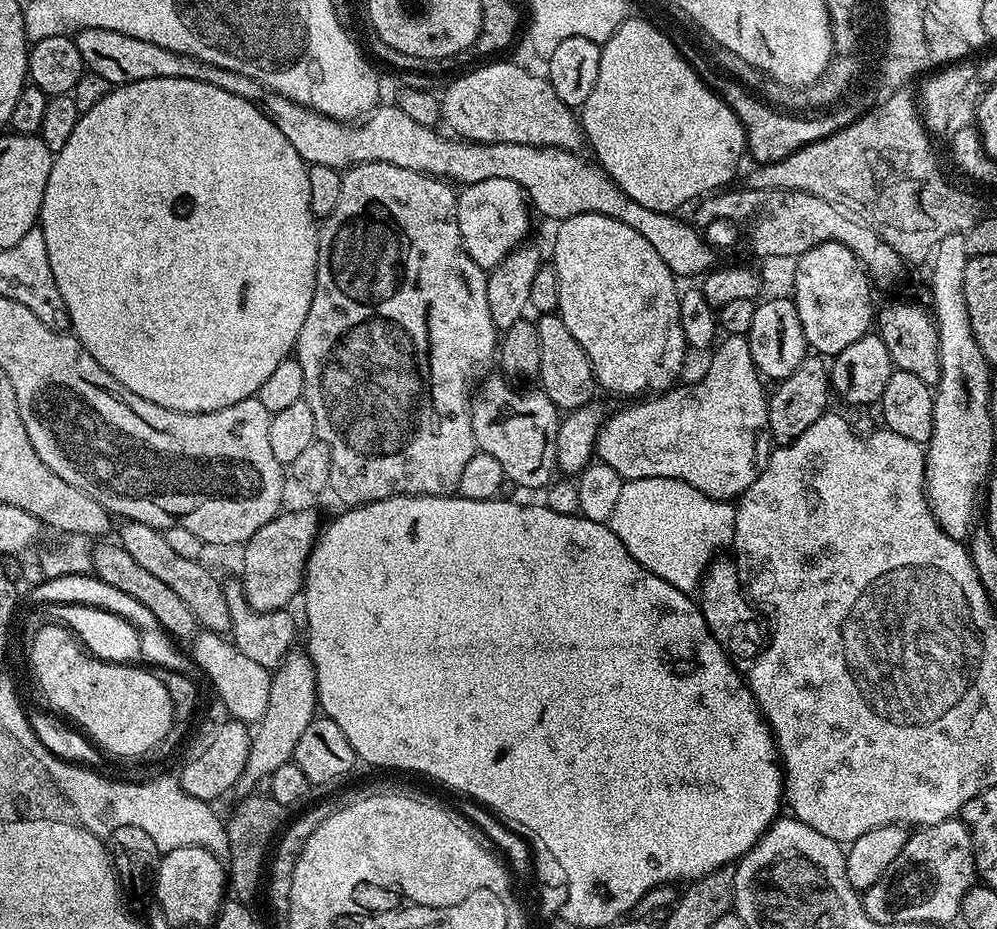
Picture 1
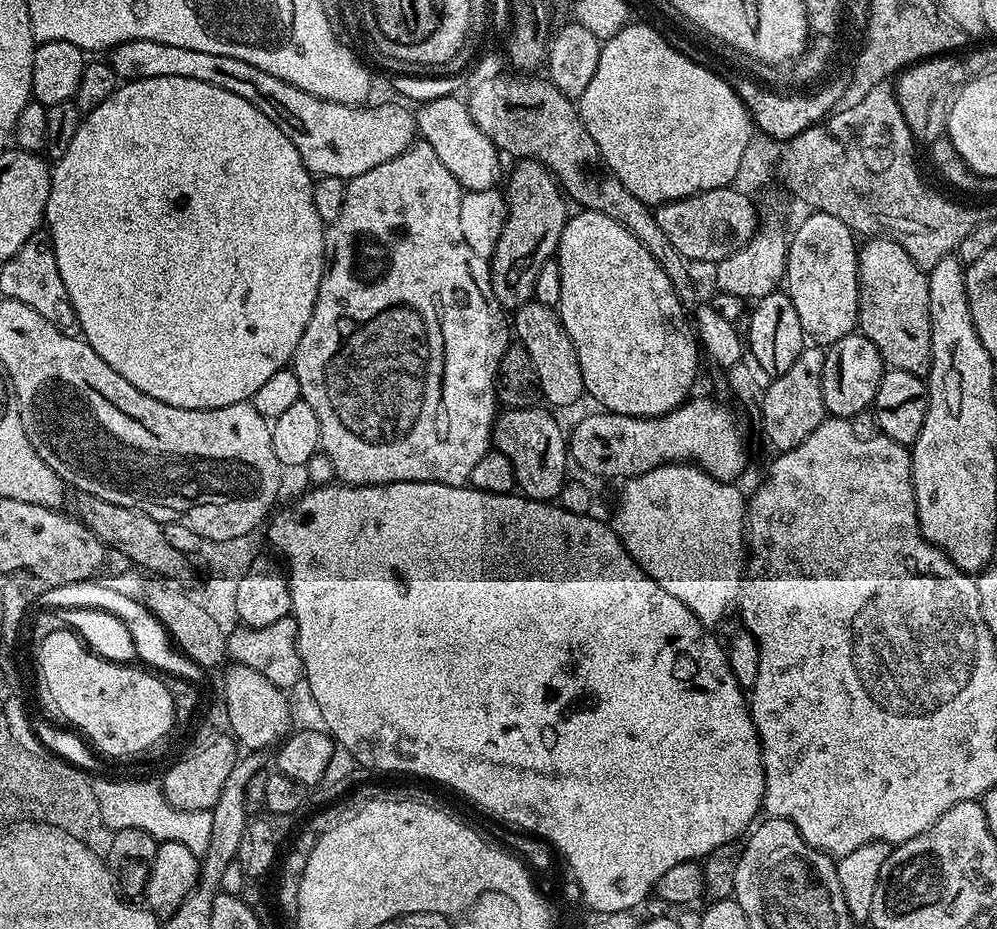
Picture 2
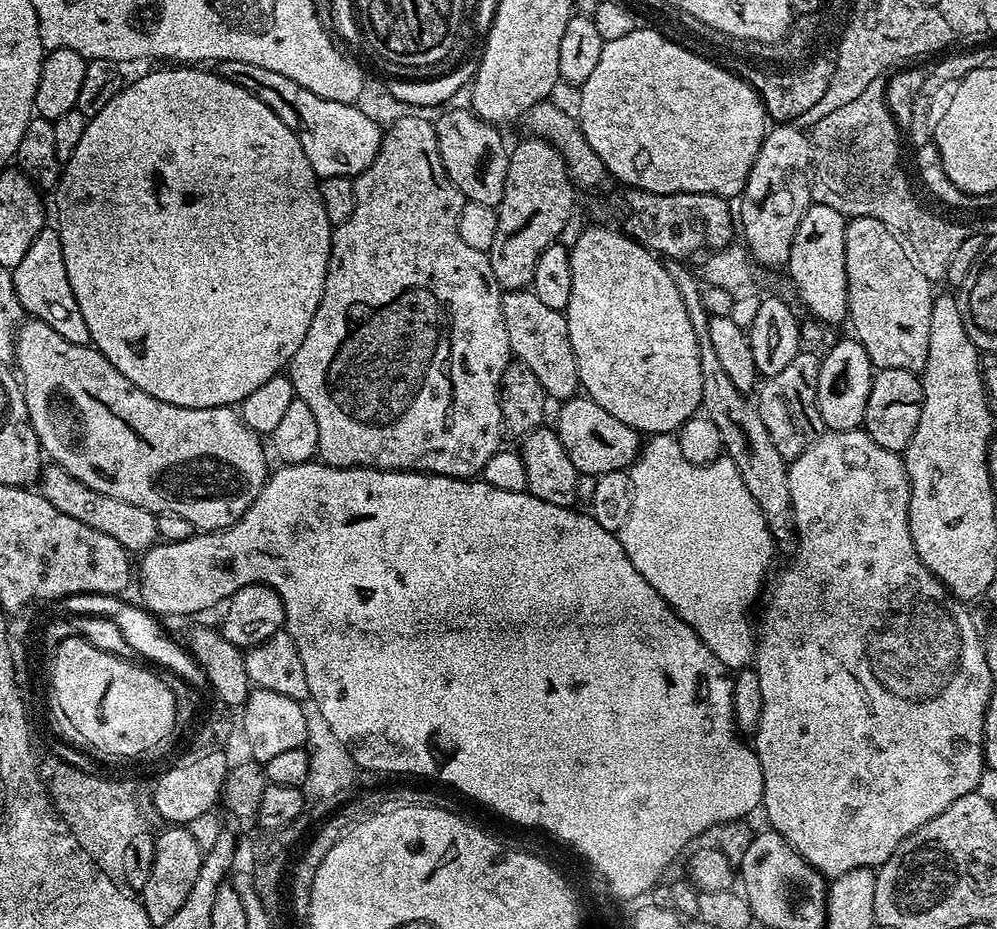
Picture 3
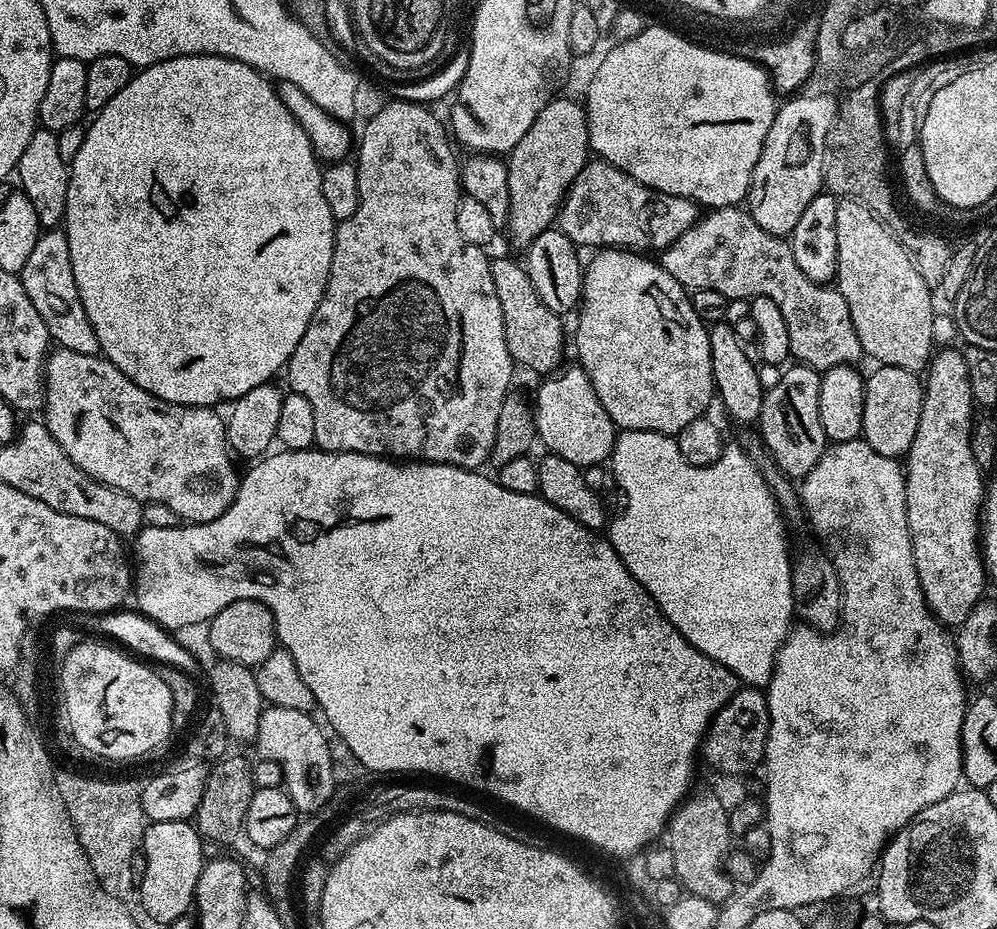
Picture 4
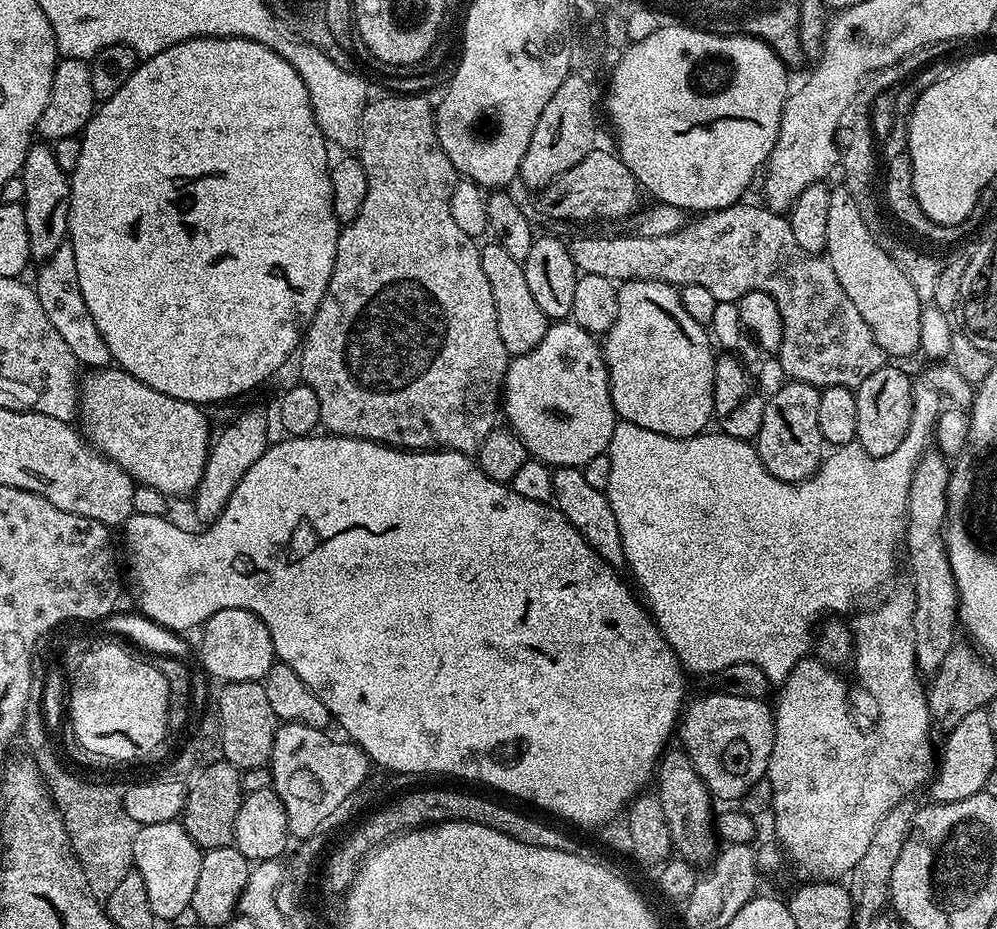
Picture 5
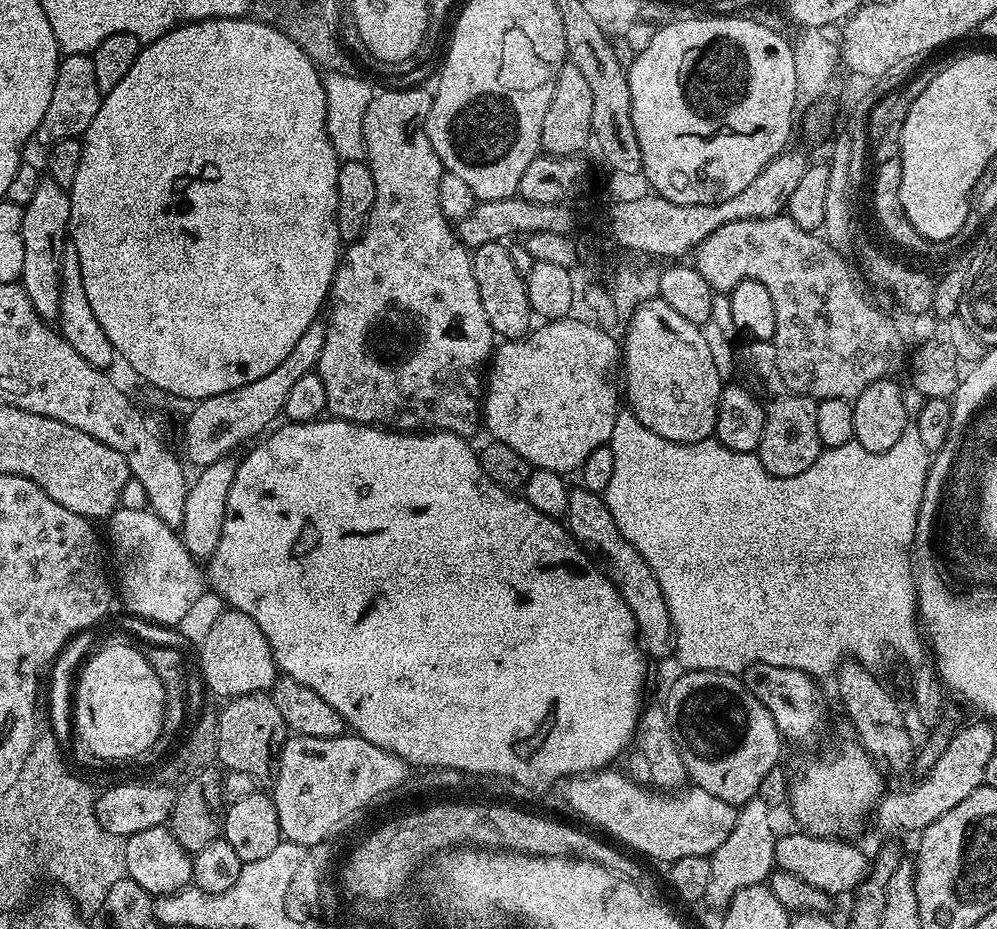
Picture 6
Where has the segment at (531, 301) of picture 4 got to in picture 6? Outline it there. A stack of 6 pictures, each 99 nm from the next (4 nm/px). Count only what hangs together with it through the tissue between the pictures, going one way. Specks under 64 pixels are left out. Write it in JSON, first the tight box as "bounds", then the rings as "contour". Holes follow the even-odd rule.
{"bounds":[472,240,534,340],"contour":[[[498,240],[486,242],[472,252],[472,265],[474,282],[478,282],[478,294],[482,294],[482,310],[486,310],[493,333],[504,340],[519,340],[527,336],[533,327],[534,313],[525,277],[520,276],[514,266],[511,247]]]}

